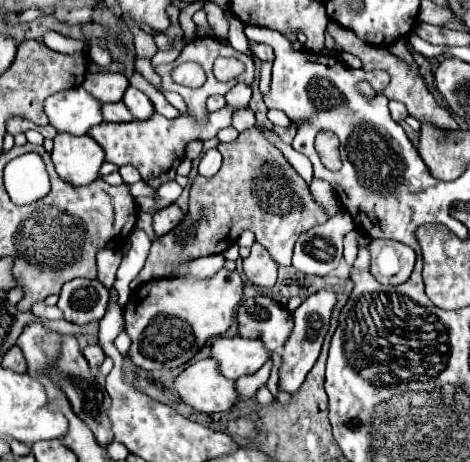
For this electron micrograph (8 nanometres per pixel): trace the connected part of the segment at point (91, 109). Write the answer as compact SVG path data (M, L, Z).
M74 87L50 95L44 101L44 109L48 123L58 133L86 135L90 127L102 123L100 103L84 87Z

